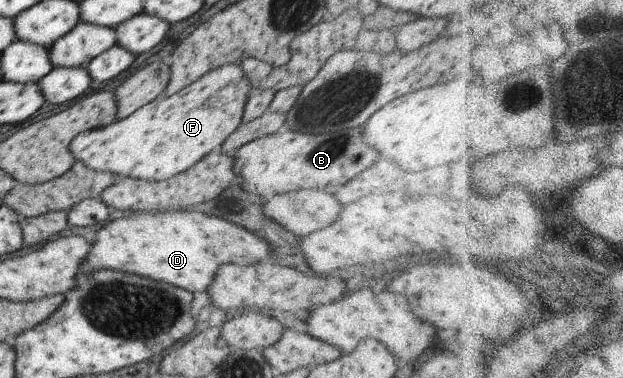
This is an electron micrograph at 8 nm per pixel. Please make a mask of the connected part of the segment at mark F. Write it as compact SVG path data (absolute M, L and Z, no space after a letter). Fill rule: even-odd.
M224 65L216 71L206 73L204 77L200 77L198 81L184 87L172 97L162 95L121 121L116 120L108 126L76 135L70 143L69 151L75 160L96 172L109 172L121 178L148 179L148 182L154 182L154 179L171 179L172 175L186 171L194 163L199 163L212 149L220 147L226 137L241 125L250 89L250 81L241 67Z

